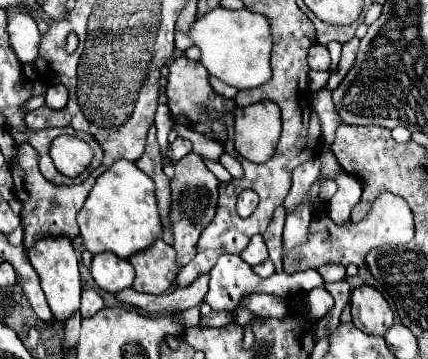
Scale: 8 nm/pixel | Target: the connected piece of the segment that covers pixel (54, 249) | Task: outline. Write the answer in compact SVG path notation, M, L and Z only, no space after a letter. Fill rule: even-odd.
M49 235L35 241L29 249L29 261L41 277L41 287L45 291L47 303L57 321L69 319L79 309L81 299L81 279L79 279L79 263L75 257L75 249L69 237L65 235Z

